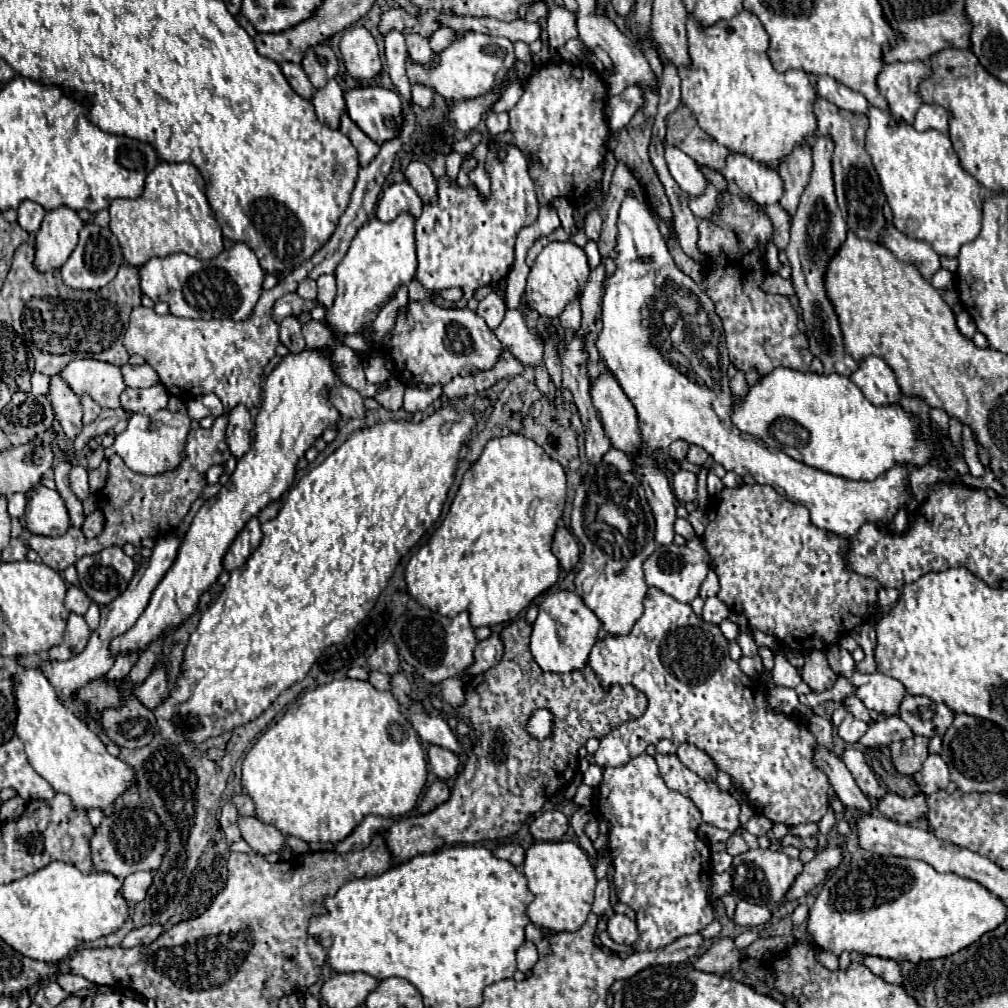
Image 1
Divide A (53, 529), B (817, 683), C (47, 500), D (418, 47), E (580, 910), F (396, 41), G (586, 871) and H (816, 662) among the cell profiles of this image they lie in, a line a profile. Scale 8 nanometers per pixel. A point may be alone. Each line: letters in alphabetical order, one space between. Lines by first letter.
A C
B H
D
E G
F

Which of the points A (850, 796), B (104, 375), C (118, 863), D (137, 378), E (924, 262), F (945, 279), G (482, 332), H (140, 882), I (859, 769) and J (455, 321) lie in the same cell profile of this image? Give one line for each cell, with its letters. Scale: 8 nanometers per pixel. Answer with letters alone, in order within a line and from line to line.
A
B
C
D
E
F
G J
H
I

